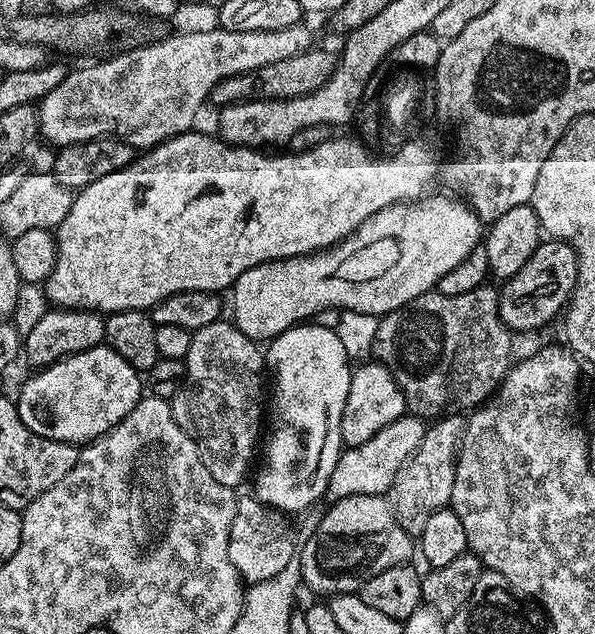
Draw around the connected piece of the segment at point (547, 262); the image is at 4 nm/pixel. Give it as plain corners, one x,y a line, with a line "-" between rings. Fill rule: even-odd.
546,239
532,251
532,259
516,271
516,275
505,278
498,294
498,314
507,329
518,333
530,333
542,329
554,316
565,310
576,287
578,260
576,251
566,241

